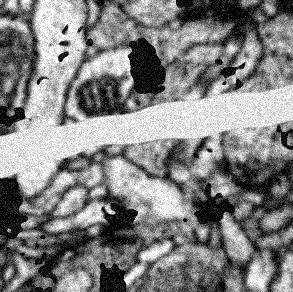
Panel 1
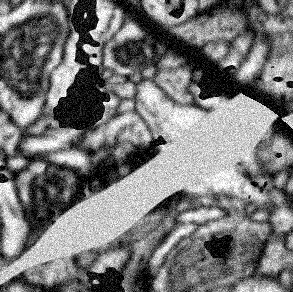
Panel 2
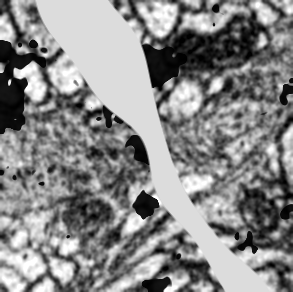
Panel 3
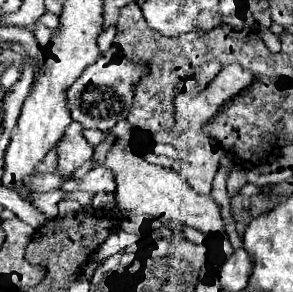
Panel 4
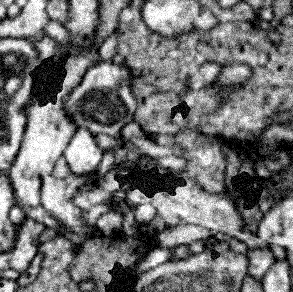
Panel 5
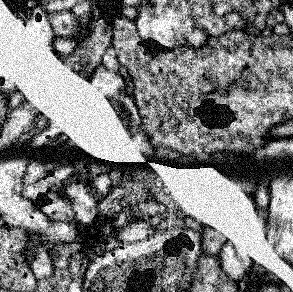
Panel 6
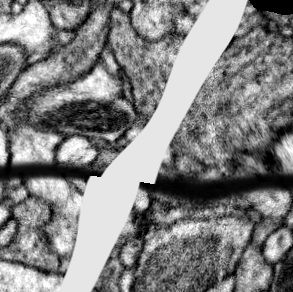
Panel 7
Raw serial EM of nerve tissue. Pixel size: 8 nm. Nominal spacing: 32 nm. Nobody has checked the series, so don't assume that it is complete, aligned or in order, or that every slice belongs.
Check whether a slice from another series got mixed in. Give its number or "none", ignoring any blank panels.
3

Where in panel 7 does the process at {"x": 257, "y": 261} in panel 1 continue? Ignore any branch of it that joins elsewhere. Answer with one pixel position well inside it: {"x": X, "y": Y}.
{"x": 277, "y": 245}

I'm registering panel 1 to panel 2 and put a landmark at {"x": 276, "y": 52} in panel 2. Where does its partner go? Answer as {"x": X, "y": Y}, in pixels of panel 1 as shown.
{"x": 266, "y": 52}

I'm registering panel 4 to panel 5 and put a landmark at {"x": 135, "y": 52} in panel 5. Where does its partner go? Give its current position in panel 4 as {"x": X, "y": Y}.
{"x": 132, "y": 51}

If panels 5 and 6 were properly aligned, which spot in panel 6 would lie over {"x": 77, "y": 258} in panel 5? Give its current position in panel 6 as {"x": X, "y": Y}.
{"x": 29, "y": 243}

